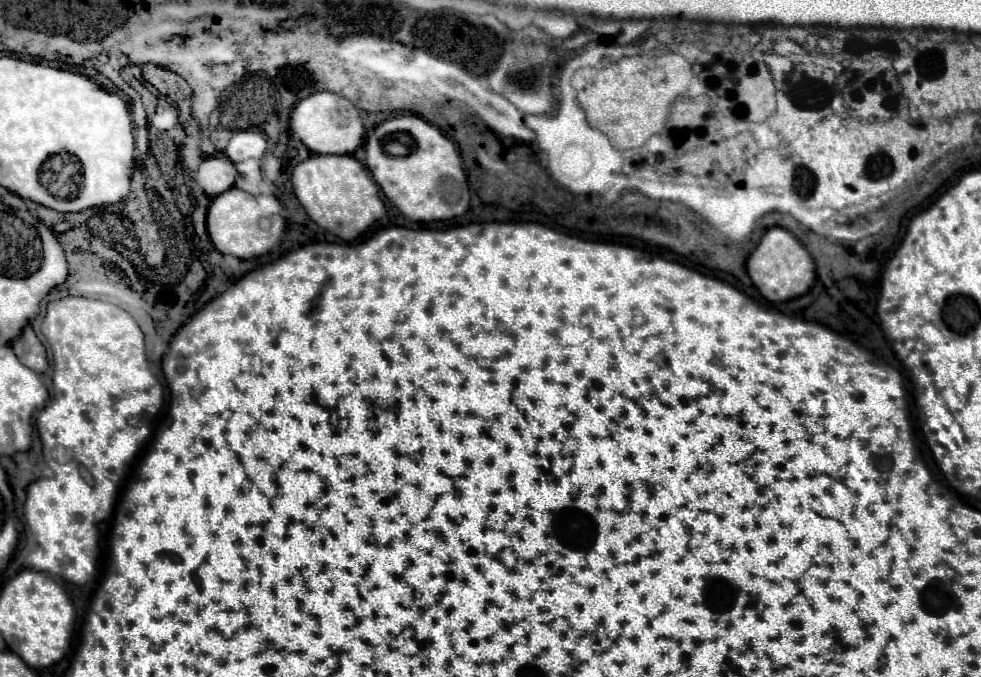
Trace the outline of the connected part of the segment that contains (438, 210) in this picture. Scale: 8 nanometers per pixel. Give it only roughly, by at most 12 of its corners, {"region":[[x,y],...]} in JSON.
{"region":[[416,115],[366,135],[366,167],[410,221],[462,215],[462,157]]}

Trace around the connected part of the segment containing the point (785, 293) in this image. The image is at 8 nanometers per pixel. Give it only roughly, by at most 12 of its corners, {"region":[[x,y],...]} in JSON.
{"region":[[770,227],[746,263],[764,299],[804,295],[816,277],[790,231]]}

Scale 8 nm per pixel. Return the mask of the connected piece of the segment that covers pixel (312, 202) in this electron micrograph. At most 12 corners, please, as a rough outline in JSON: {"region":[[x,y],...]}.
{"region":[[310,155],[292,187],[308,217],[344,241],[386,213],[352,155]]}

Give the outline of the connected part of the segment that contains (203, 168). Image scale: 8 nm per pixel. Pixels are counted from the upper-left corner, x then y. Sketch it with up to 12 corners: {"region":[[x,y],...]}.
{"region":[[226,157],[200,163],[196,183],[216,197],[236,181],[236,167]]}

